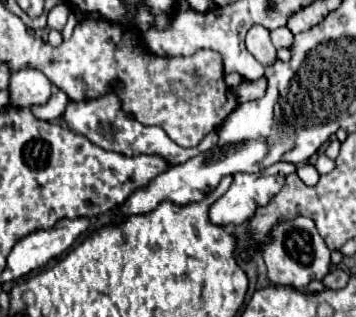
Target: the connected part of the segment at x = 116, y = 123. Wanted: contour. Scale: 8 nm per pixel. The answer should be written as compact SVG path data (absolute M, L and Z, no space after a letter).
M105 95L105 97L99 97L99 99L91 99L91 101L83 101L83 103L69 103L67 105L67 111L65 111L65 121L69 123L69 129L79 133L79 135L85 135L91 143L107 149L107 151L117 151L117 153L123 153L123 155L141 155L141 153L147 153L147 155L161 155L163 159L167 159L169 165L179 165L179 163L185 163L187 159L199 155L199 153L205 153L209 149L215 147L215 141L219 139L217 133L209 133L205 136L205 139L201 141L201 145L193 147L193 149L185 149L185 147L179 147L175 145L167 133L159 127L145 127L141 125L139 121L133 121L129 115L125 115L121 111L121 103L115 95Z

